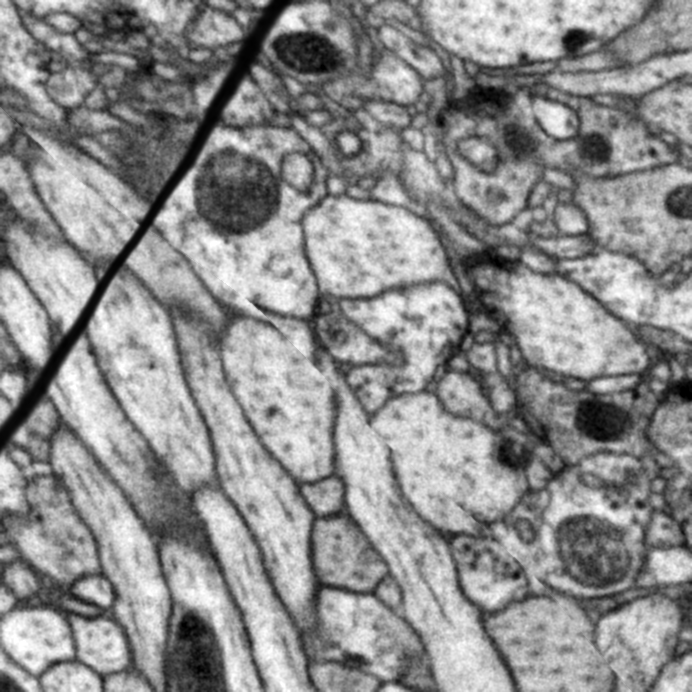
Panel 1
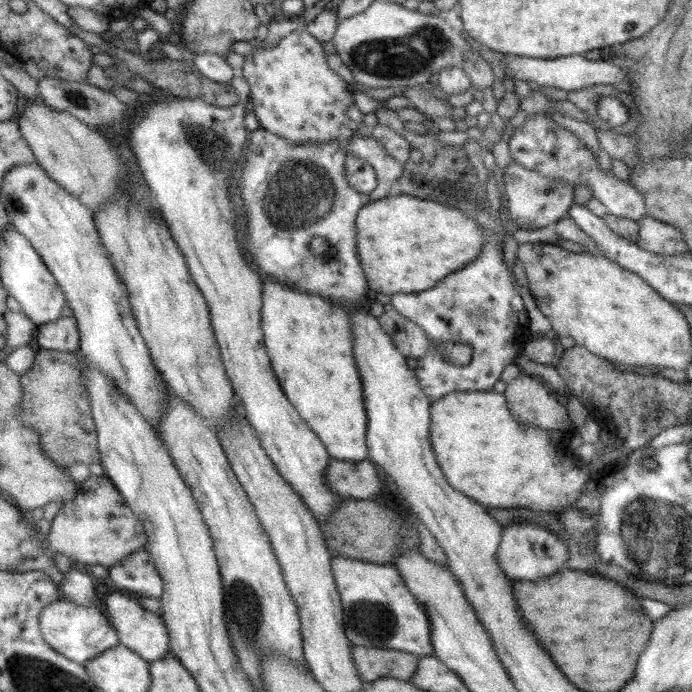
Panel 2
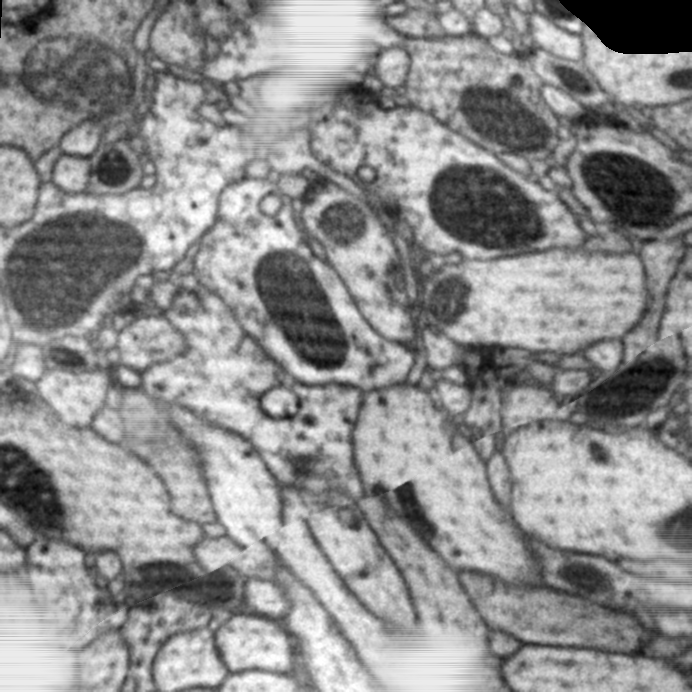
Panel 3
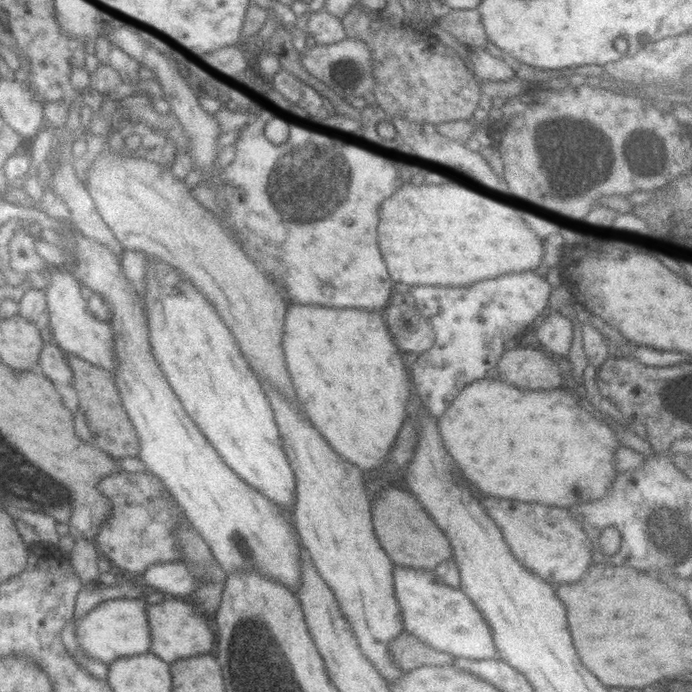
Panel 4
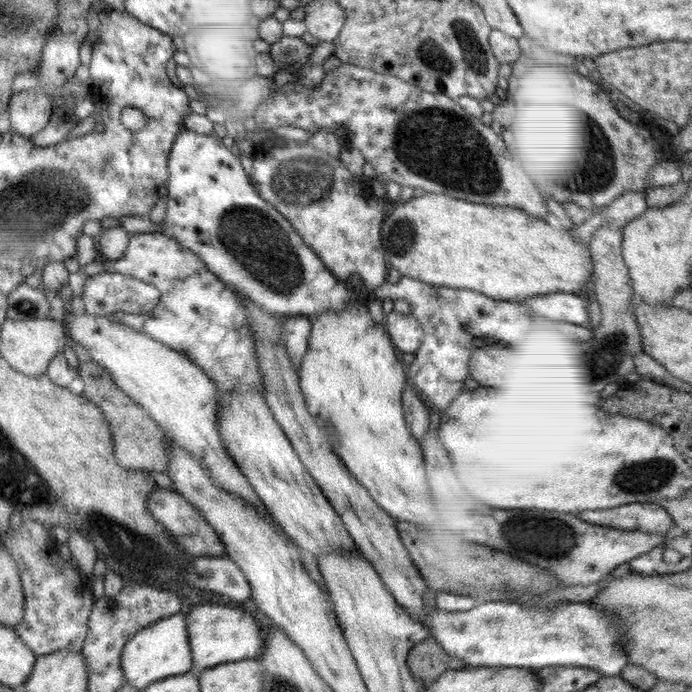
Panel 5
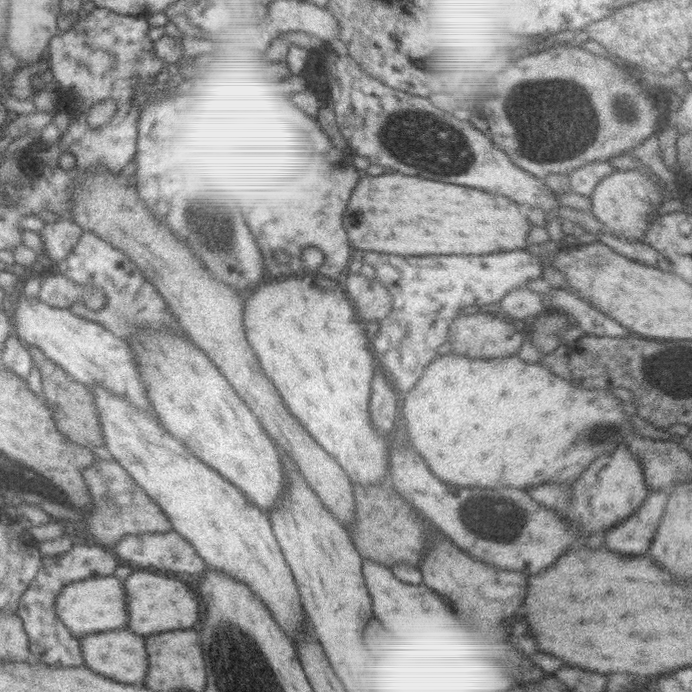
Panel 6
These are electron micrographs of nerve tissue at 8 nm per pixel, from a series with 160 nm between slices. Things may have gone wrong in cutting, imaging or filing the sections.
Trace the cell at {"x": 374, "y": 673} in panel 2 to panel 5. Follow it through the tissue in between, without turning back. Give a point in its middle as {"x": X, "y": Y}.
{"x": 427, "y": 662}

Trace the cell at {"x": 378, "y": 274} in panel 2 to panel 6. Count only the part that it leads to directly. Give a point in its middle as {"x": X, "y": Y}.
{"x": 396, "y": 212}

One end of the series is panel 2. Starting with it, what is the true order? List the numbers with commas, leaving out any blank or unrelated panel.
2, 1, 4, 6, 5, 3

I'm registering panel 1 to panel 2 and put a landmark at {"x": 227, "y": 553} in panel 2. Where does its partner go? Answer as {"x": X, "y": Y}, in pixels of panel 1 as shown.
{"x": 175, "y": 567}

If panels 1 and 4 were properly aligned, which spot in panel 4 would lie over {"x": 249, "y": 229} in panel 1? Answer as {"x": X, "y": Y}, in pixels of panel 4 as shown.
{"x": 318, "y": 220}

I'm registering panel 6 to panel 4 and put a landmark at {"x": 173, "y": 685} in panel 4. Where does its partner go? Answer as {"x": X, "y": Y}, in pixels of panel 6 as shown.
{"x": 137, "y": 658}

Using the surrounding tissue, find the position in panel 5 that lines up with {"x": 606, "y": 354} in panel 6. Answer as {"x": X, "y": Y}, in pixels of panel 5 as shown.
{"x": 638, "y": 399}

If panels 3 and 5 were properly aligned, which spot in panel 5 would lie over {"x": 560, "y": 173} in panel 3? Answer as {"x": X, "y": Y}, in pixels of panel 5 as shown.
{"x": 507, "y": 119}

